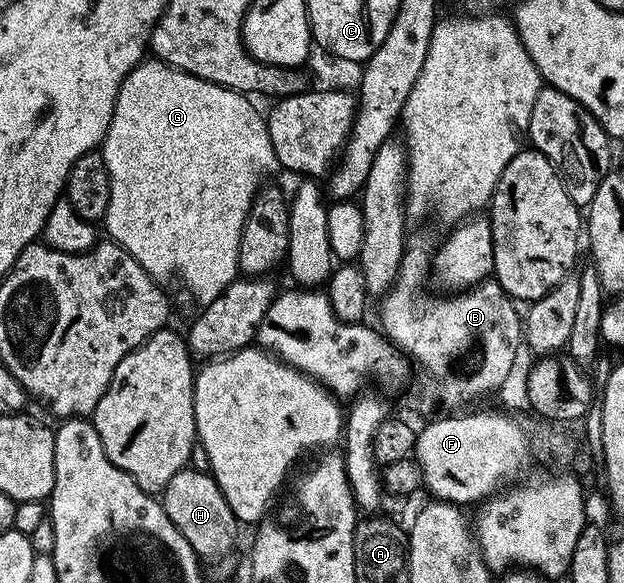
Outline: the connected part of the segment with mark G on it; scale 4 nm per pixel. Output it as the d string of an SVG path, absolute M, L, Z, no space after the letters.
M144 59L139 66L130 73L121 83L117 103L113 107L113 119L107 128L107 135L103 139L101 152L111 180L111 194L109 195L109 207L105 218L107 225L106 236L115 244L120 245L133 259L141 263L141 267L152 277L162 279L170 273L179 272L183 285L199 300L200 306L207 305L213 299L217 299L236 280L239 273L239 244L241 243L241 231L245 227L245 219L249 215L249 207L253 203L255 194L259 192L265 179L274 169L277 169L275 160L275 148L269 139L269 131L264 114L258 113L251 106L250 96L238 93L232 89L221 87L217 83L209 83L197 75L189 75L180 69L172 69L164 61L158 59Z

